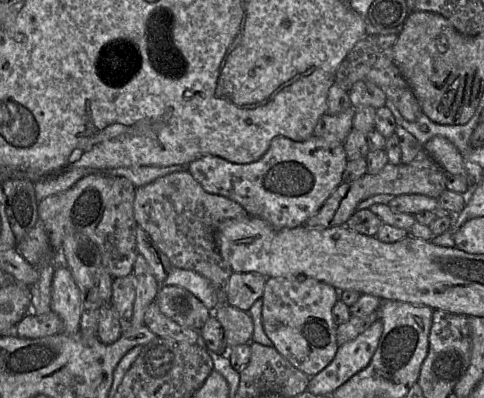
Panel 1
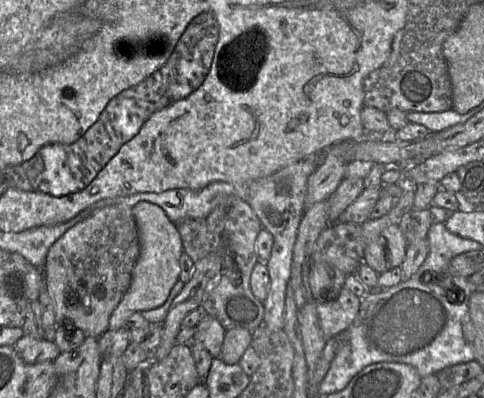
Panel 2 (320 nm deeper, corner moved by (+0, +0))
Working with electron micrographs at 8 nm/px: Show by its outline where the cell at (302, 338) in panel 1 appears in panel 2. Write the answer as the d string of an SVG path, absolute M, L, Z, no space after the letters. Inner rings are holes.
M342 287L332 301L326 303L316 302L320 328L324 337L329 340L344 332L357 318L360 307L361 298L346 287Z

